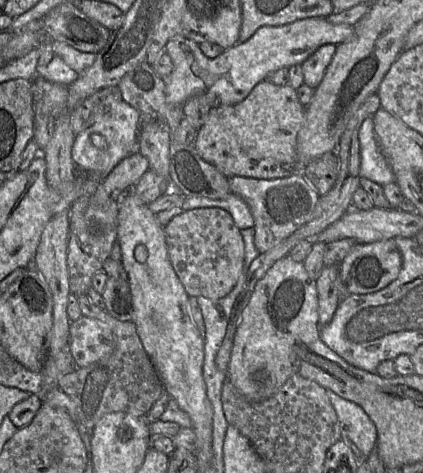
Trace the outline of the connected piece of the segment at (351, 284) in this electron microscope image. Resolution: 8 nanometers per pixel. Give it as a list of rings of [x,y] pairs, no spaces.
[[[394,239],[355,243],[339,264],[339,275],[350,294],[369,294],[387,287],[399,275],[402,256]]]

